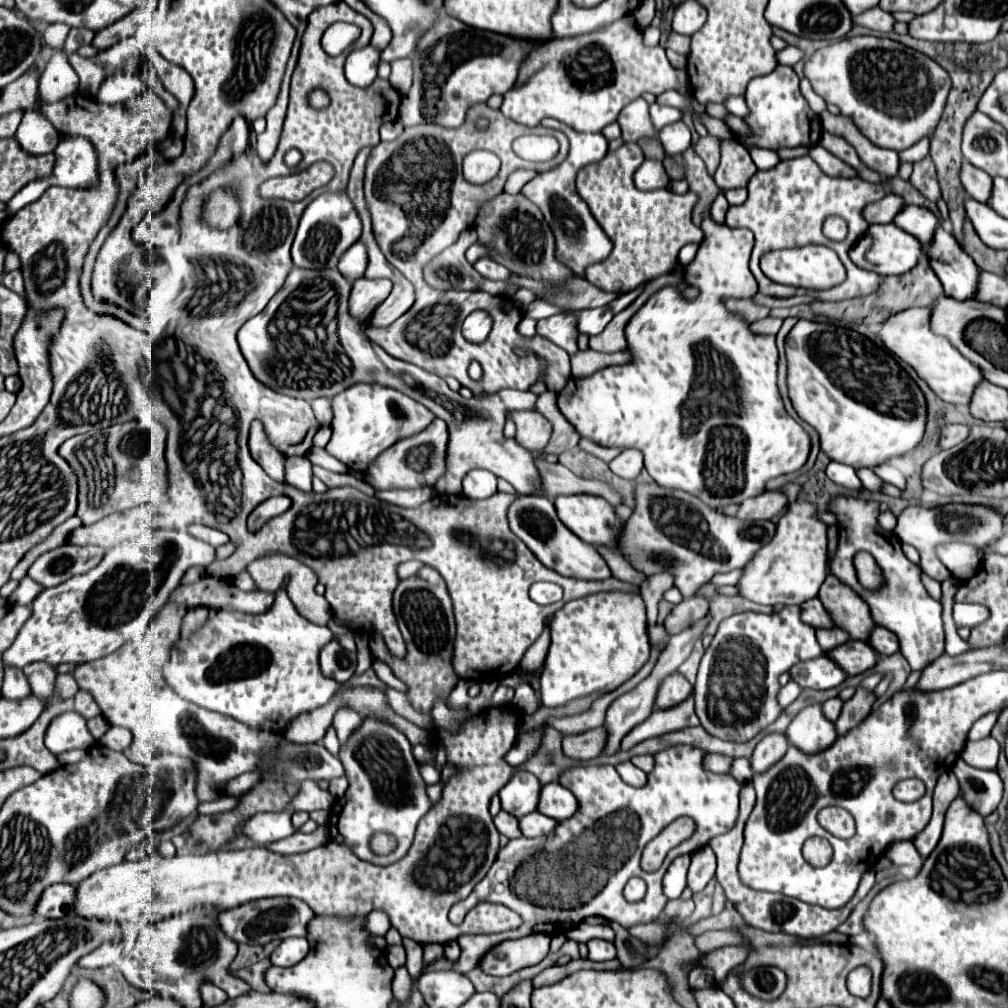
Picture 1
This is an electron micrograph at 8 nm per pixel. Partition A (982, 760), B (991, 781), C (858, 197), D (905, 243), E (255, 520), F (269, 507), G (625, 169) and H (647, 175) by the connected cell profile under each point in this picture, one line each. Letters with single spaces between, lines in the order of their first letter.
A
B
C
D
E F
G
H

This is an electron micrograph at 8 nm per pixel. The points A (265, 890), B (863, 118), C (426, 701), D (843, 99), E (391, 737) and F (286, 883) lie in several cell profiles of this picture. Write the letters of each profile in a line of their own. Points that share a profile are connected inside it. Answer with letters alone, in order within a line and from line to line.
A F
B D
C
E

